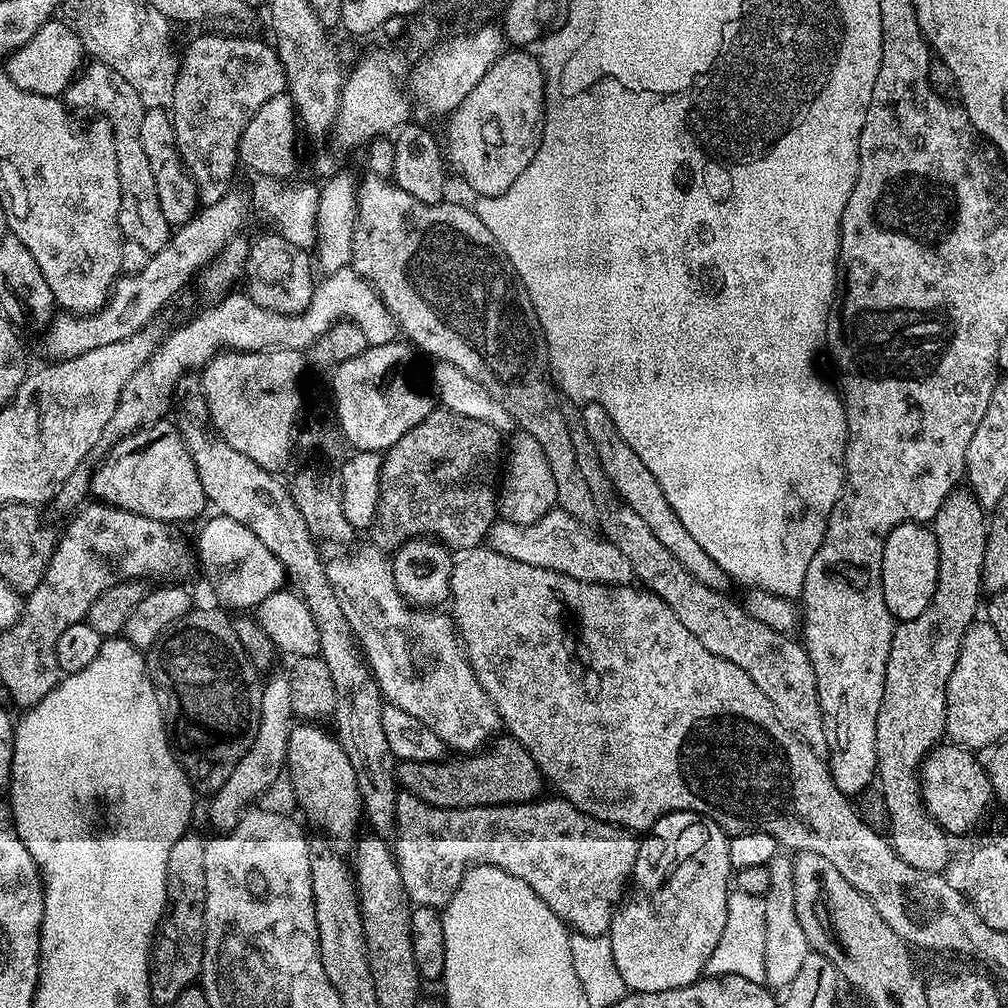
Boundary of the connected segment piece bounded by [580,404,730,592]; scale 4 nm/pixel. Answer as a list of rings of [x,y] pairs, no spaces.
[[[586,404],[580,408],[580,417],[582,426],[586,426],[586,434],[590,434],[590,442],[594,442],[594,450],[598,450],[598,462],[602,462],[606,478],[610,478],[614,490],[624,499],[626,507],[634,510],[634,514],[638,514],[638,518],[646,522],[646,527],[654,533],[654,538],[658,538],[658,542],[662,542],[662,546],[666,546],[666,550],[670,550],[670,554],[674,554],[674,558],[678,558],[678,562],[682,562],[682,566],[690,575],[698,578],[702,586],[724,592],[727,584],[730,584],[729,576],[724,573],[722,566],[718,566],[718,562],[714,562],[714,558],[710,558],[710,554],[706,554],[706,550],[702,550],[702,546],[698,546],[698,542],[694,542],[694,538],[690,538],[682,521],[678,519],[678,514],[674,514],[670,502],[666,502],[666,494],[662,494],[658,478],[654,478],[654,474],[646,470],[642,458],[638,458],[638,454],[634,454],[634,450],[626,446],[626,438],[622,438],[622,434],[618,434],[618,426],[610,422],[610,414],[606,414],[602,406]]]

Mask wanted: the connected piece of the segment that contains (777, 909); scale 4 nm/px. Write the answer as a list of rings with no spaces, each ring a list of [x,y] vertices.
[[[778,854],[767,865],[770,870],[770,890],[764,897],[766,906],[765,983],[774,990],[787,989],[811,952],[806,934],[803,933],[801,923],[798,922],[797,911],[794,910],[792,861],[789,855]]]

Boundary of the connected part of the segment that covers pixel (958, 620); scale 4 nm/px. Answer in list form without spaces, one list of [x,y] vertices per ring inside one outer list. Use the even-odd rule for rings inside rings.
[[[957,490],[948,495],[946,502],[942,506],[942,510],[938,513],[934,521],[936,545],[938,546],[938,582],[932,595],[932,601],[926,606],[926,610],[922,610],[922,614],[918,614],[918,618],[899,621],[893,627],[892,641],[890,642],[890,658],[886,662],[886,678],[884,679],[882,706],[878,710],[878,722],[876,723],[876,780],[878,781],[878,788],[880,784],[881,794],[884,795],[884,808],[888,811],[888,829],[886,829],[886,835],[891,843],[892,849],[898,854],[898,858],[902,858],[902,862],[910,862],[910,866],[914,866],[918,870],[926,870],[927,872],[943,873],[945,871],[944,867],[948,864],[948,843],[950,843],[950,837],[944,829],[938,826],[936,819],[928,813],[924,805],[924,797],[920,795],[920,766],[924,763],[924,759],[926,759],[928,753],[937,747],[946,736],[944,731],[944,727],[946,726],[946,686],[950,682],[950,674],[954,670],[954,662],[958,662],[962,638],[966,634],[969,626],[977,619],[978,613],[976,611],[979,608],[981,611],[982,608],[982,600],[980,604],[980,596],[982,597],[982,593],[984,592],[982,566],[986,558],[986,542],[988,541],[989,527],[990,524],[986,519],[985,509],[980,507],[980,503],[976,501],[971,491]]]

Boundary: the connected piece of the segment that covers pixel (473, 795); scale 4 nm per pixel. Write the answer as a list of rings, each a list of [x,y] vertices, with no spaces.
[[[507,734],[493,739],[481,751],[452,759],[456,760],[401,760],[396,765],[396,783],[403,791],[435,808],[491,808],[526,804],[535,801],[544,786],[546,788],[546,780],[534,758],[530,758],[526,749]]]

